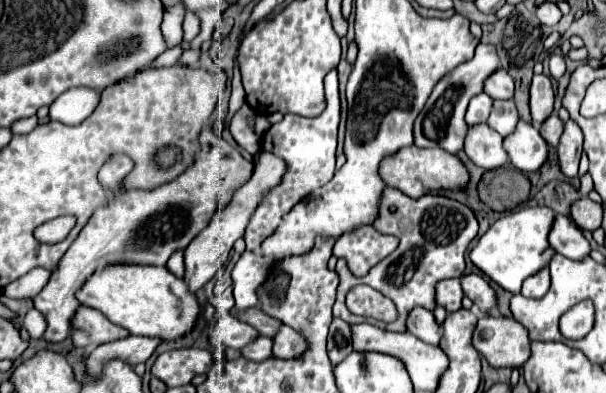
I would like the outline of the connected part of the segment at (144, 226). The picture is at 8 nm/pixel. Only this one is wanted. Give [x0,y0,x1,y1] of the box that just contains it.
[33,128,253,342]

